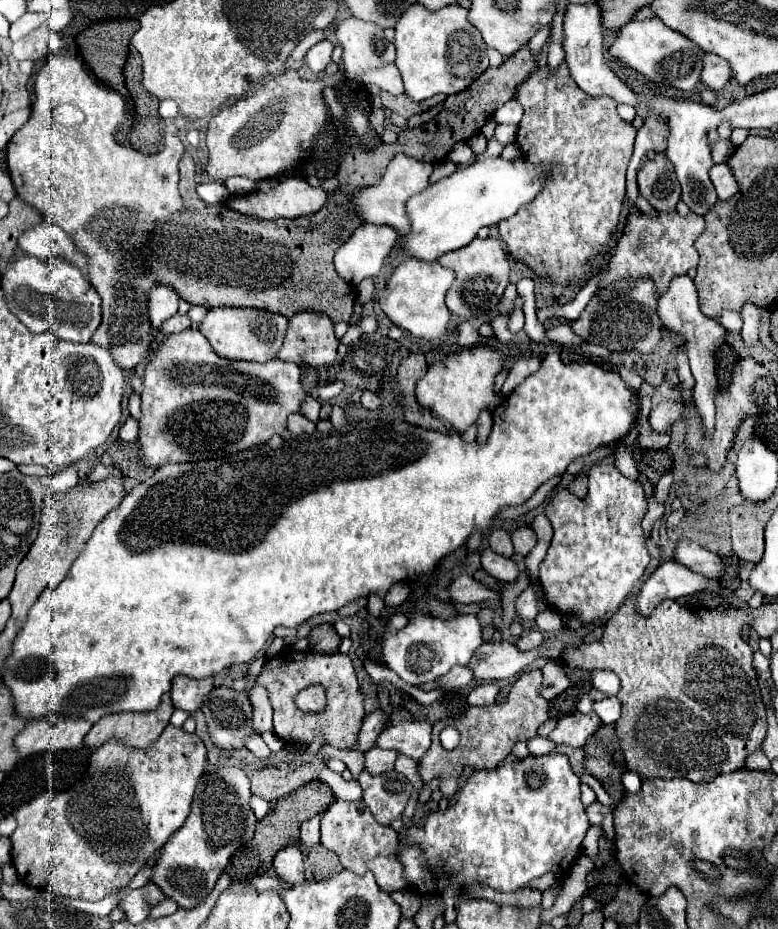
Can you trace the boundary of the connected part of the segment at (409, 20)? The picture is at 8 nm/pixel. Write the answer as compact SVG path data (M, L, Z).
M414 4L396 24L396 66L404 80L404 94L414 102L428 100L436 94L458 94L488 68L486 44L480 32L466 20L466 14L468 10L458 4L436 12Z

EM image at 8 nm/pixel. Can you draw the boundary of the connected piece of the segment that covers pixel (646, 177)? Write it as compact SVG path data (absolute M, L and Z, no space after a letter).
M656 154L654 160L648 160L640 168L638 190L656 210L676 210L680 200L680 184L666 154Z

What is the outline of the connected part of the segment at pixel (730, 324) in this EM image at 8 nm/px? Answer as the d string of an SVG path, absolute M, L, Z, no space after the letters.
M722 312L720 314L720 318L718 318L718 322L726 328L726 330L730 330L730 332L736 332L736 324L742 324L742 316L740 316L740 312Z

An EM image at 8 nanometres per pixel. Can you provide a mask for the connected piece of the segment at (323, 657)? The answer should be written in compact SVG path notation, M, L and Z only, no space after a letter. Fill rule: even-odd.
M284 650L276 658L264 664L256 682L268 688L268 696L274 708L274 732L278 736L286 734L280 738L288 742L312 742L316 732L324 730L324 738L330 746L350 748L356 742L358 730L364 720L364 704L362 704L362 694L358 688L356 672L348 656L342 656L338 652L336 654L314 654L314 652ZM312 684L322 684L326 688L327 700L324 711L314 716L302 714L294 704L294 696L298 694L298 690L312 686Z

